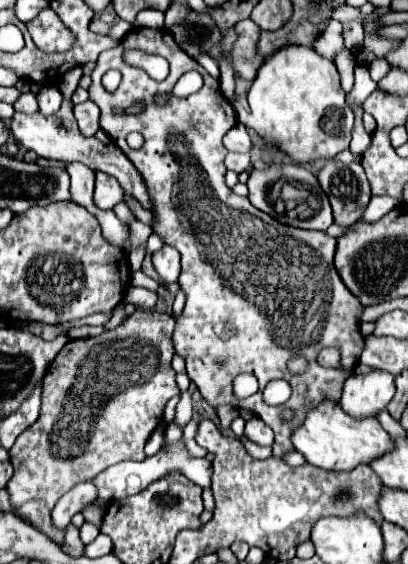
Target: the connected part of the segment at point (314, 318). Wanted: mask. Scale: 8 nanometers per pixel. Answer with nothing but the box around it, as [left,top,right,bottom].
[89,27,363,457]

